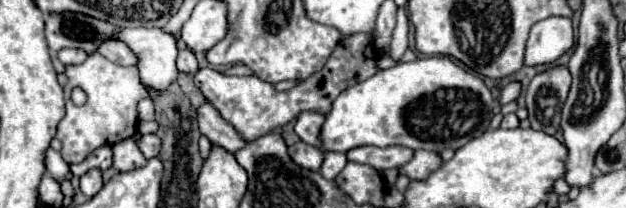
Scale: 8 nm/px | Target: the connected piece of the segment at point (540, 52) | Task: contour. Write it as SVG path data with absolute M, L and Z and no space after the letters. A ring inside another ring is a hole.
M549 17L531 27L527 49L525 49L525 65L547 65L557 61L565 51L573 47L573 25L567 17Z

